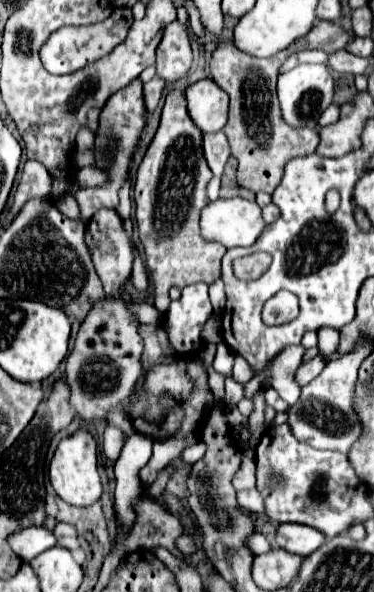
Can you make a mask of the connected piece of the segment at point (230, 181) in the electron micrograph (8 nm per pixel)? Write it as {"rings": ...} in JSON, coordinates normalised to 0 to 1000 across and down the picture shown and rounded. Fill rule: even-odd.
{"rings":[[[615,265],[610,275],[604,275],[604,285],[599,285],[599,292],[594,292],[588,333],[604,336],[604,333],[631,333],[631,329],[679,340],[679,326],[663,323],[663,319],[652,319],[652,316],[642,316],[642,313],[631,309],[631,269]]]}

